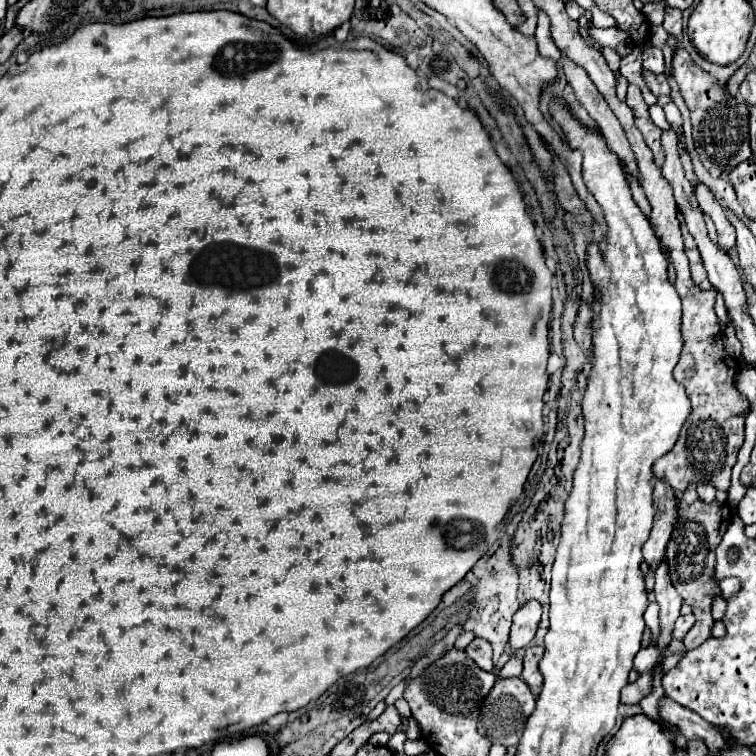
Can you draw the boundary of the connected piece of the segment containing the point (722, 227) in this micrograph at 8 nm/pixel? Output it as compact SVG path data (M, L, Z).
M708 206L708 210L704 210L712 216L714 224L716 224L716 230L718 230L718 244L726 250L732 250L734 248L734 242L736 242L736 232L734 228L730 226L728 218L724 214L720 214L720 206Z

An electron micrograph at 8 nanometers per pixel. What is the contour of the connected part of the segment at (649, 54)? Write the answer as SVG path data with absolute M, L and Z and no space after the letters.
M652 46L642 52L642 67L655 74L663 74L665 61L660 49Z

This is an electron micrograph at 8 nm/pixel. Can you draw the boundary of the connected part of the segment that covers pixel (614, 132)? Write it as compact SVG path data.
M562 58L562 62L564 62L566 80L568 80L568 84L572 84L578 100L584 104L588 114L594 118L594 122L600 128L600 132L604 134L608 146L620 156L620 160L626 164L630 174L640 182L636 156L632 154L632 146L624 134L624 128L620 126L618 118L612 114L610 106L604 102L604 98L600 96L600 92L596 90L596 86L588 78L588 74L580 66L570 62L568 58Z

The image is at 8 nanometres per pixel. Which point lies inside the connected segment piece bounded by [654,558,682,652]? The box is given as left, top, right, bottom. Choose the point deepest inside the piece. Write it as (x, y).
(669, 601)

